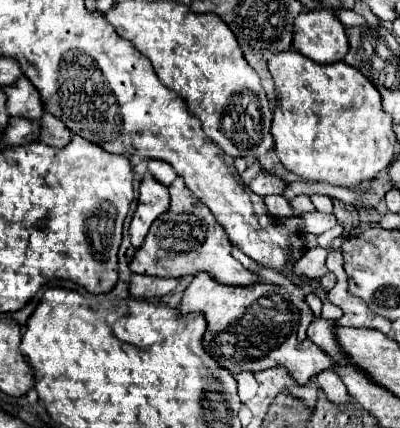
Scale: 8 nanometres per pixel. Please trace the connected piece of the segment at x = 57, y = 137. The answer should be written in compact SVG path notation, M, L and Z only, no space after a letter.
M43 114L41 136L39 136L43 144L53 148L63 148L65 144L69 144L71 138L73 138L73 132L69 132L69 128L61 120L55 120L51 114Z

